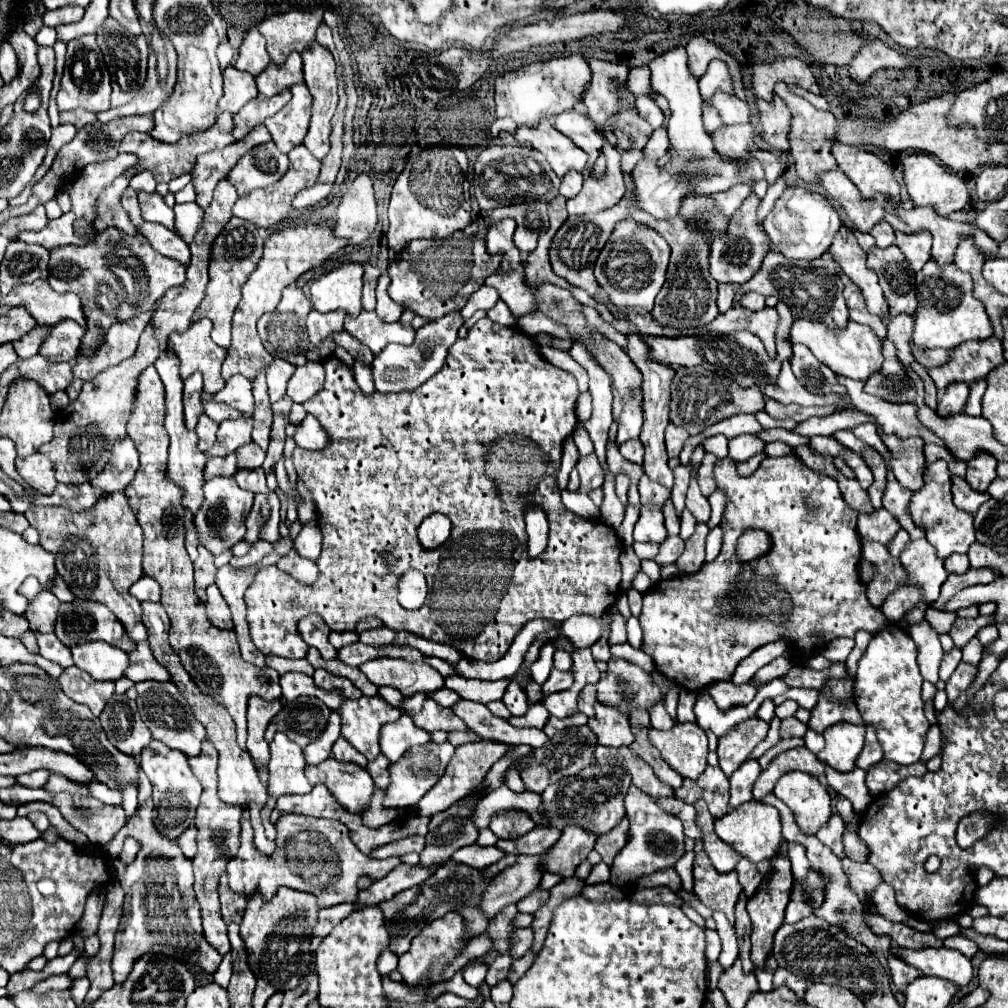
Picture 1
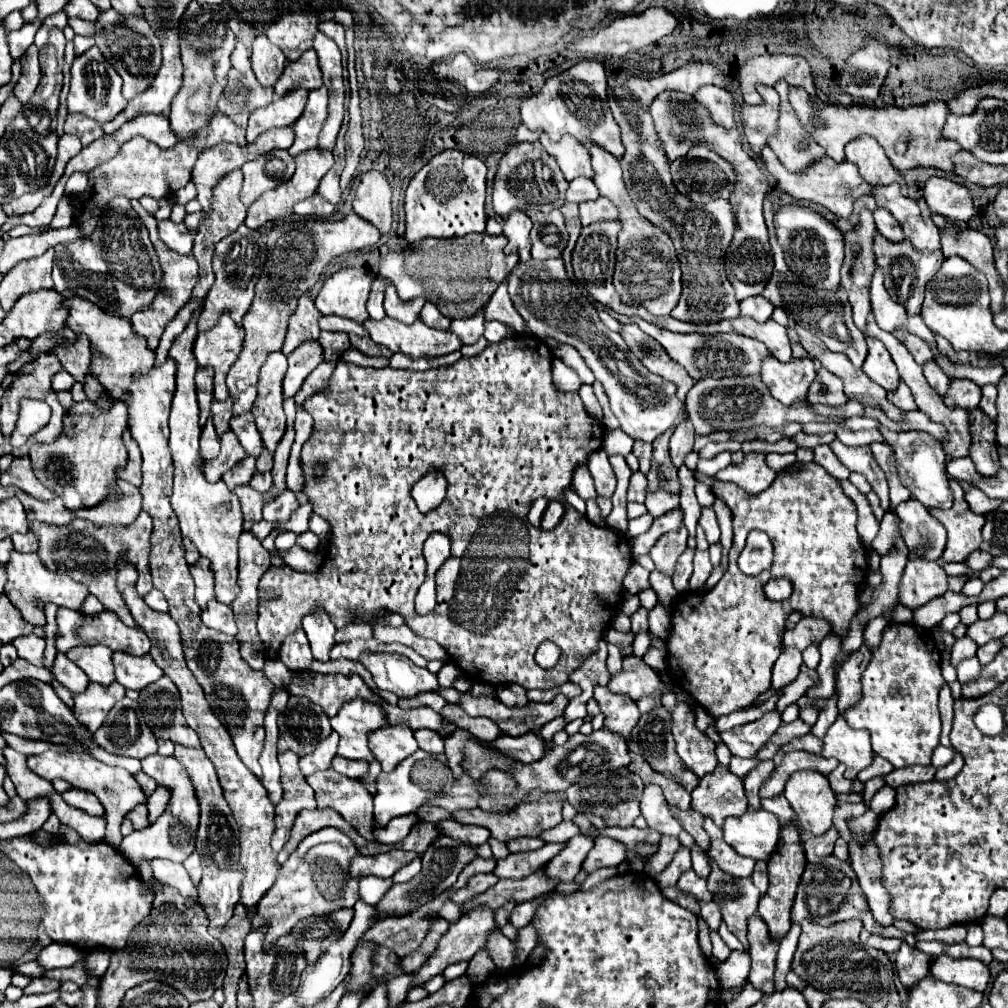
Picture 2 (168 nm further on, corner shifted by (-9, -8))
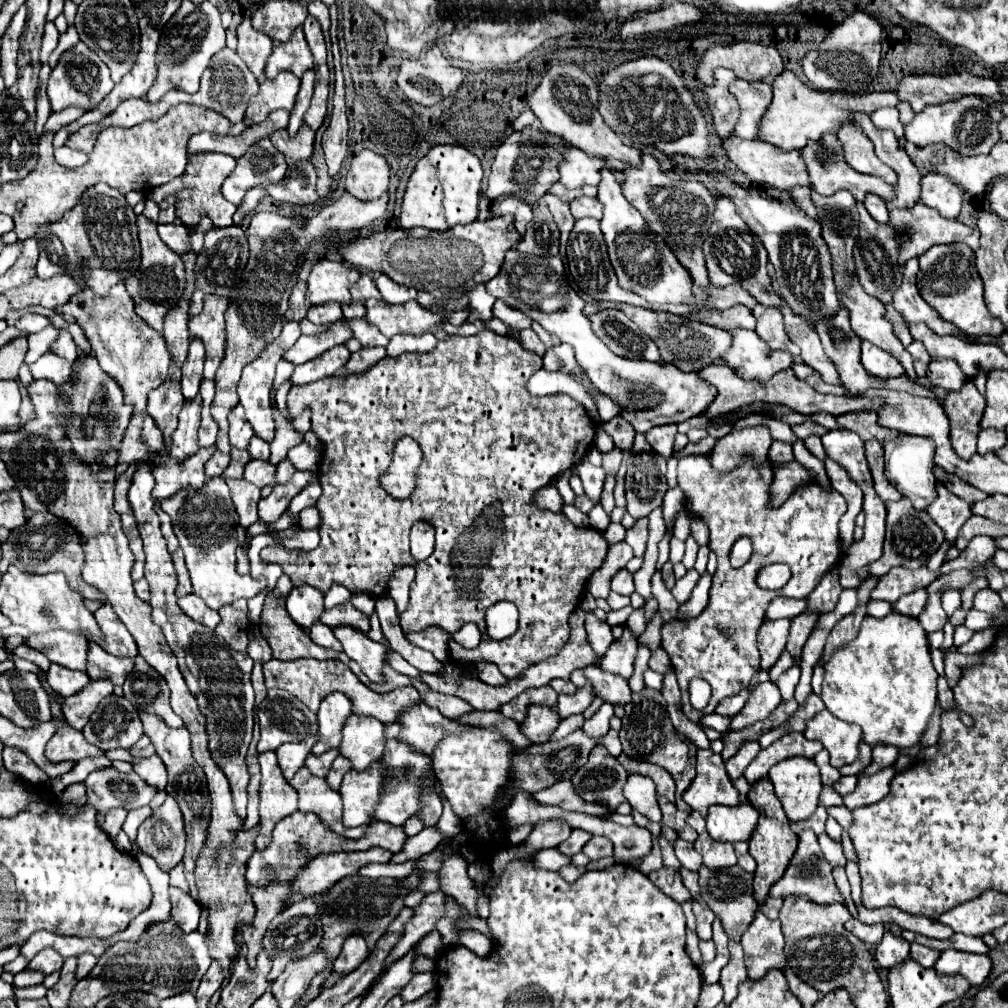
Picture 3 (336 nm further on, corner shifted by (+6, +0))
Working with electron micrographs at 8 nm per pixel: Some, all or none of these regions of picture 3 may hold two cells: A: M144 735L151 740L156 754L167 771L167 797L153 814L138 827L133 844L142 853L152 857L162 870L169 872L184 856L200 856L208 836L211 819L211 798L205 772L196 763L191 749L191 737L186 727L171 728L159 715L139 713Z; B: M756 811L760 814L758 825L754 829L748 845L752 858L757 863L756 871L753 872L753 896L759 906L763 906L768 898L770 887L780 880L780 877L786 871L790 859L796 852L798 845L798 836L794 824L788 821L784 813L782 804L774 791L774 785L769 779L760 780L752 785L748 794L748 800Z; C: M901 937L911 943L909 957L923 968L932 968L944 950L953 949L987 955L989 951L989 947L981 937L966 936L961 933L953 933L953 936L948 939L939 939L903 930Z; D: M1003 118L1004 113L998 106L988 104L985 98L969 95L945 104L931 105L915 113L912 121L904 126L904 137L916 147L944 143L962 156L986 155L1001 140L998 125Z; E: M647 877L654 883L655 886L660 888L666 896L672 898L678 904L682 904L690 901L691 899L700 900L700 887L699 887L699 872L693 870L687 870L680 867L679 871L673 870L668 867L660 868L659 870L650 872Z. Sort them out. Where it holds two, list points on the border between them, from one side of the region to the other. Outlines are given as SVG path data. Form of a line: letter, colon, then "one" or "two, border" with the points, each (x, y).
A: two, border (167, 795), (172, 797), (182, 814), (183, 830), (185, 833), (184, 855)
B: one
C: two, border (911, 943), (921, 943), (940, 952)
D: one
E: two, border (679, 871), (681, 881), (692, 898)

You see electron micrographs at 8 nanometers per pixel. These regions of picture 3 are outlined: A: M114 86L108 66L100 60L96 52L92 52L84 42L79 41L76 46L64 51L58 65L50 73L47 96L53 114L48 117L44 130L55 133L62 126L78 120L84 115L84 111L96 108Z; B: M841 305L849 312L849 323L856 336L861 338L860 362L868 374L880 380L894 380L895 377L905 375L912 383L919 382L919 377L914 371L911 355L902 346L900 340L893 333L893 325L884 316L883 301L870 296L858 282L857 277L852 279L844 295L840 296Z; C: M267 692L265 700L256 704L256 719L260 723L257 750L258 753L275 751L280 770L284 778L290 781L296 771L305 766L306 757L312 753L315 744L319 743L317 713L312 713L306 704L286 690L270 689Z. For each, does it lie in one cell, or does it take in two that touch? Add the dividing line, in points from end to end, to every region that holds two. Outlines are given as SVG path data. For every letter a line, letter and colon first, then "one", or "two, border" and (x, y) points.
A: two, border (85, 110), (81, 107), (69, 106), (53, 112)
B: two, border (861, 341), (870, 341), (887, 351), (898, 361), (905, 374)
C: two, border (316, 735), (308, 736), (299, 741), (282, 743), (275, 751)

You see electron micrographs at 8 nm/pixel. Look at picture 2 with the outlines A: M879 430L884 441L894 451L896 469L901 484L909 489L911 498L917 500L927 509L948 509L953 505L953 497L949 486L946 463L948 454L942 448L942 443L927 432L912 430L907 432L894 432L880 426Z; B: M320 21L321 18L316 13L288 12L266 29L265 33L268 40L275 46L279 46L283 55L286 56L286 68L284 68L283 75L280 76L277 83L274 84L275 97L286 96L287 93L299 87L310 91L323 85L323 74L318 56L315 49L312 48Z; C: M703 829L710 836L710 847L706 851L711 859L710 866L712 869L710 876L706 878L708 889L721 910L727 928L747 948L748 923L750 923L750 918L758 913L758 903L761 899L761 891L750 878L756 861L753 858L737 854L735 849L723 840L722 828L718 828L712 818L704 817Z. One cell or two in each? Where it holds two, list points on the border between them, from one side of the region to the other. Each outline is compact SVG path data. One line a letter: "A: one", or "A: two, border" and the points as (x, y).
A: one
B: two, border (311, 46), (298, 58), (286, 63)
C: two, border (711, 860), (725, 872), (735, 877), (749, 877)

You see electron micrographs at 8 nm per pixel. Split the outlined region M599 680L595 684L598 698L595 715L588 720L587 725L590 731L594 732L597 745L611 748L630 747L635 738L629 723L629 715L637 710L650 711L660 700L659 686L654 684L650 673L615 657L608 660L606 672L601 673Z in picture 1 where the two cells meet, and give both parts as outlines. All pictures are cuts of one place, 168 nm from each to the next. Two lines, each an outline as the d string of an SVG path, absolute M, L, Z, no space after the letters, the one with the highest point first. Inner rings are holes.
M612 657L608 660L606 672L601 673L600 681L595 684L598 703L603 706L615 708L615 711L630 715L633 711L650 711L660 700L659 686L654 684L650 673L643 672L634 664L629 664L622 658Z
M600 703L595 704L594 718L589 719L587 725L594 732L597 745L602 747L630 747L635 739L629 715Z

